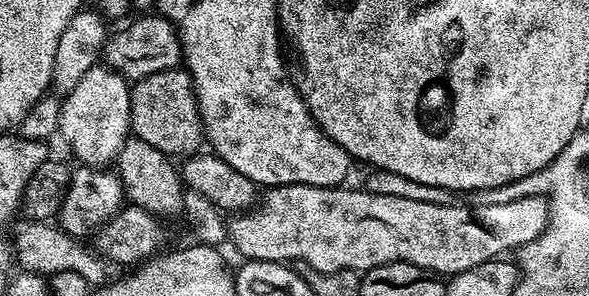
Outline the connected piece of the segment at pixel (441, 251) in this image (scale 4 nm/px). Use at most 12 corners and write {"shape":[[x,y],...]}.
{"shape":[[272,187],[229,220],[246,261],[453,277],[517,252],[540,195],[429,204]]}

